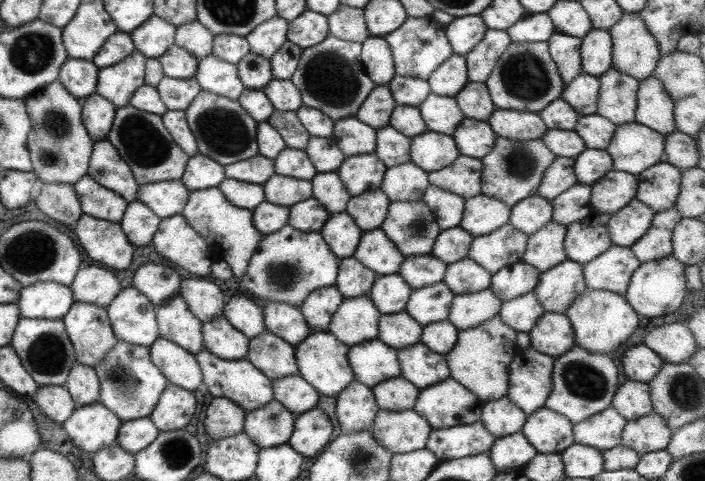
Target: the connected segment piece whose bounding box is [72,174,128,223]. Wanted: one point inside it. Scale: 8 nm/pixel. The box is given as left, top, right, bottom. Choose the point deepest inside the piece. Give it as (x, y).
(96, 201)

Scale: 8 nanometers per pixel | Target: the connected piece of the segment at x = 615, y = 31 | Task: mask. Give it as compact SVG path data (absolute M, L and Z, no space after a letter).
M622 13L621 19L607 31L612 40L611 67L637 80L643 80L653 74L661 55L655 39L647 32L638 13Z

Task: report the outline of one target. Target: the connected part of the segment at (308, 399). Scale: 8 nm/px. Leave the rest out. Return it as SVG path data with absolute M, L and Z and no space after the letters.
M298 373L272 382L273 399L285 406L293 414L301 414L313 409L317 404L317 393Z

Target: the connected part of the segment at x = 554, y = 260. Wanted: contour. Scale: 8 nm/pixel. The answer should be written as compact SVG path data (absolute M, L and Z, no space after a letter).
M549 221L541 229L528 235L521 261L533 266L539 272L549 270L563 262L566 254L563 248L566 226Z

